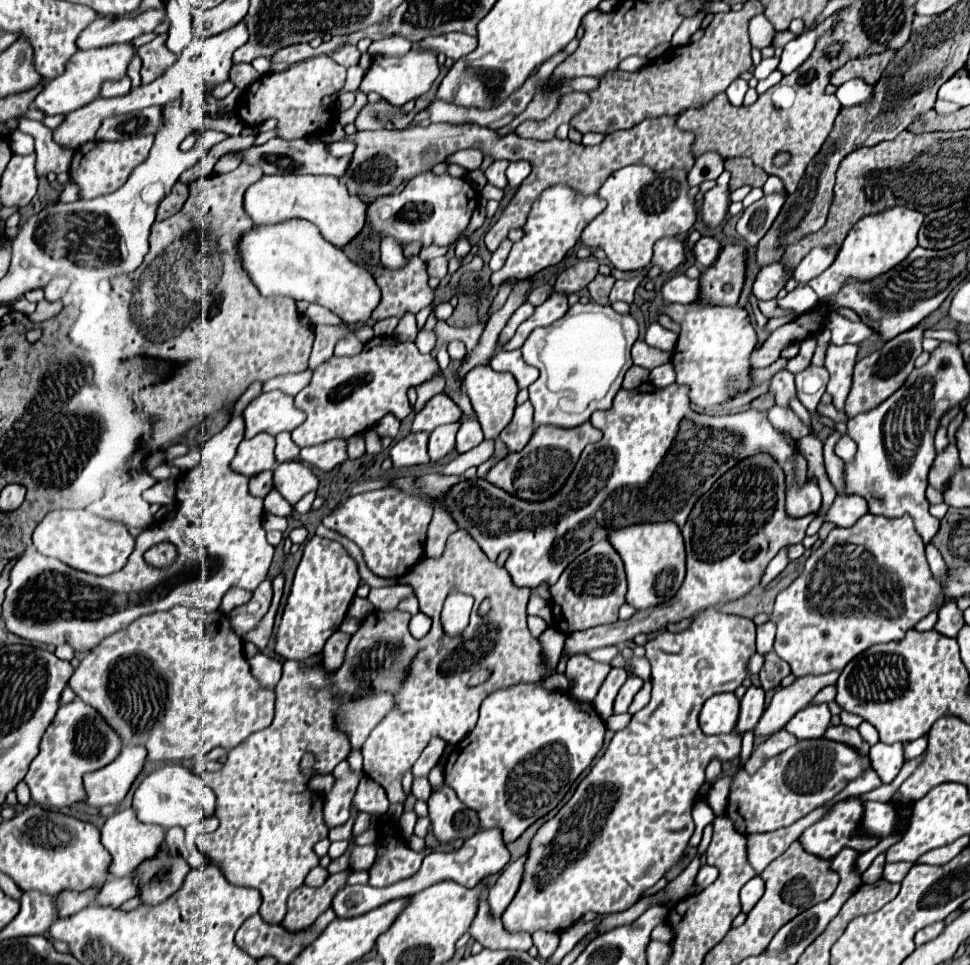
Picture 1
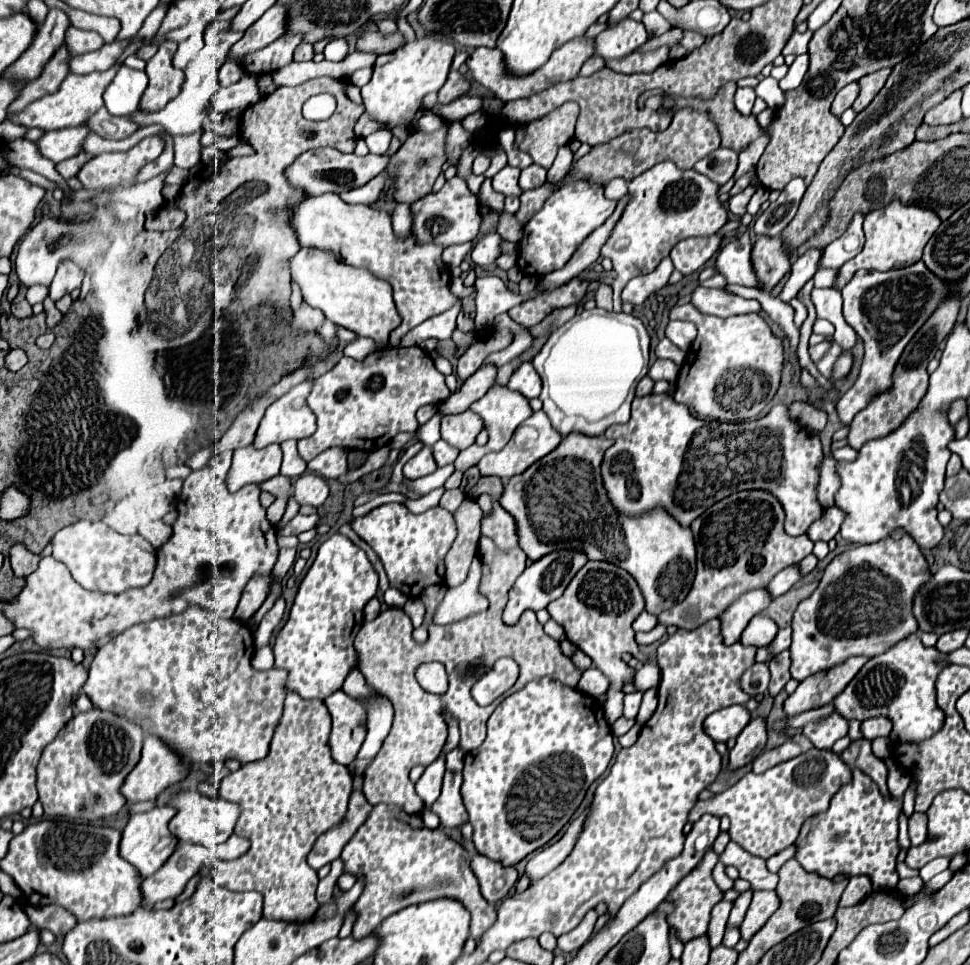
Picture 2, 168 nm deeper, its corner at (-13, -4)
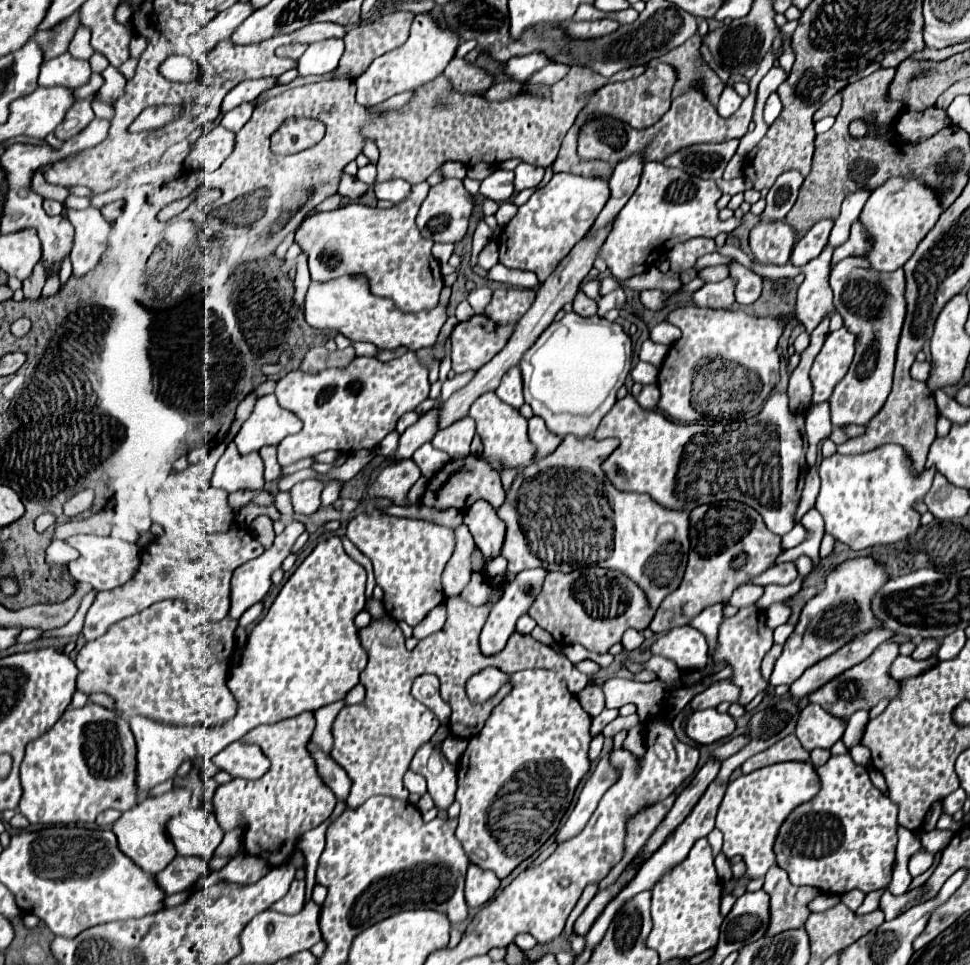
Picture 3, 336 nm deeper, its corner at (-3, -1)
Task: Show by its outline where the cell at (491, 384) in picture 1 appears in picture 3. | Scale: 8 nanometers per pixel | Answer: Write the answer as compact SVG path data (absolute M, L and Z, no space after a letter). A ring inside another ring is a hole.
M493 391L481 395L469 409L469 417L477 423L477 435L483 441L483 459L491 465L501 467L527 467L535 459L535 447L527 437L527 419L517 411L507 407Z

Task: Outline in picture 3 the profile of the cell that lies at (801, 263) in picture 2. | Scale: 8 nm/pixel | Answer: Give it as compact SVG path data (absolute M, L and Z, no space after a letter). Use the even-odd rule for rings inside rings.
M821 219L819 223L815 223L807 233L805 237L801 237L791 253L791 263L795 267L803 267L807 265L811 259L815 259L823 247L827 245L827 239L829 239L829 233L833 229L833 221L831 219Z

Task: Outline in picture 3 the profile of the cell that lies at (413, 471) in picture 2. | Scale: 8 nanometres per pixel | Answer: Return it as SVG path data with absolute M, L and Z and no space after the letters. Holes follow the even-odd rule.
M401 461L399 465L387 465L369 485L367 497L389 499L393 505L411 505L407 499L407 493L419 477L421 477L419 467L413 461Z

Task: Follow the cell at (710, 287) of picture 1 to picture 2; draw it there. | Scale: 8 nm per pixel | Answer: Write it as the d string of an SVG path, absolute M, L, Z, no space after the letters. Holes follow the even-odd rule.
M759 236L751 250L751 262L763 292L769 292L791 268L789 254L785 252L781 238Z

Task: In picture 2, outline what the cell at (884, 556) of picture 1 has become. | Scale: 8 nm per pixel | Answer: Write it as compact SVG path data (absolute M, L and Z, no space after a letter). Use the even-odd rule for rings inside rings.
M907 532L897 540L887 536L835 556L827 564L817 590L801 600L793 614L791 678L801 682L853 656L873 658L899 640L917 634L919 624L913 616L913 598L929 578L925 554Z

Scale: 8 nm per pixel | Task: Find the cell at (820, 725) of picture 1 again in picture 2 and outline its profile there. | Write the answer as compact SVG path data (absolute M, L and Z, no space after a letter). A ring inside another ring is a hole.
M833 712L827 720L823 720L823 722L819 722L819 724L807 724L807 726L803 728L803 734L805 734L817 748L827 748L827 750L829 750L839 738L843 738L843 736L847 734L847 730L849 730L847 720L845 720L841 714Z

